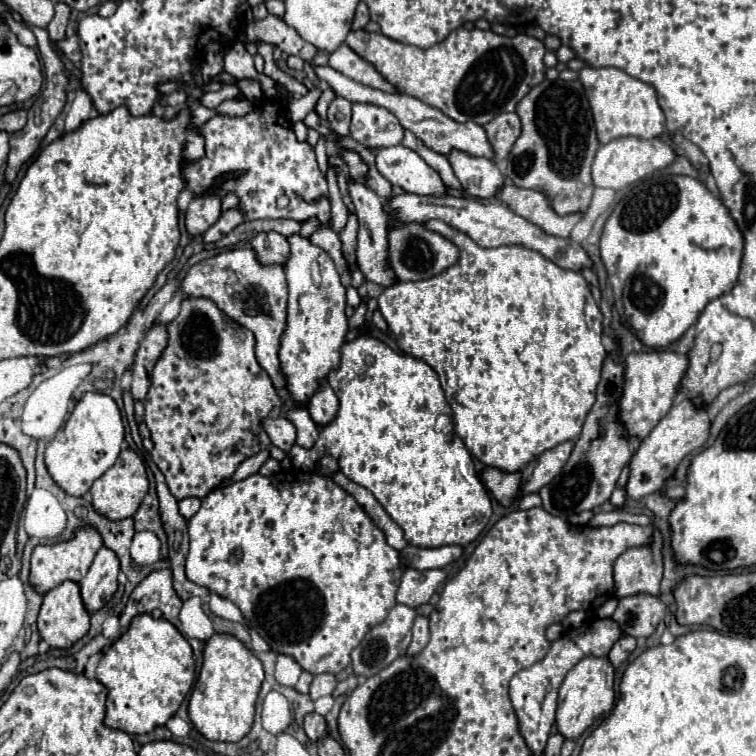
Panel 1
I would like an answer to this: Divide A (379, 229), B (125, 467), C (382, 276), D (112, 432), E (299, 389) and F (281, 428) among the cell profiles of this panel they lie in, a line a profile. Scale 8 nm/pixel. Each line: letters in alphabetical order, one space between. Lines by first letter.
A C
B
D
E
F

